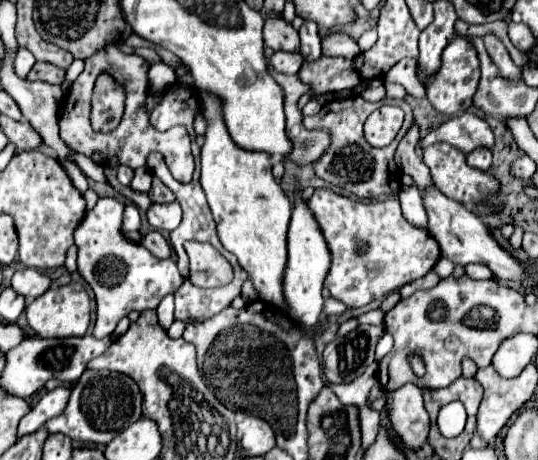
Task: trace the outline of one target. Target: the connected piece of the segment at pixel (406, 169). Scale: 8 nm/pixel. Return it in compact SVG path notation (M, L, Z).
M414 122L412 128L406 132L406 136L400 140L394 160L404 174L410 174L414 178L414 182L420 190L426 190L426 188L432 188L434 182L432 182L432 176L430 176L430 170L426 168L426 164L416 156L418 140L420 140L420 128Z

